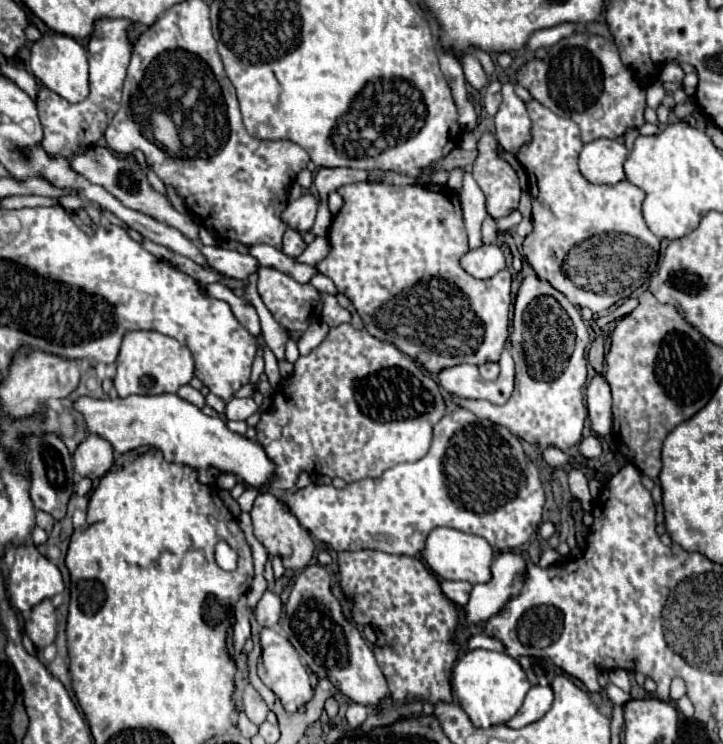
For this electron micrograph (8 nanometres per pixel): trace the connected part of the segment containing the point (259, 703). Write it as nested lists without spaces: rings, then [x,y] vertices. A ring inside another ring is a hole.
[[[248,684],[248,686],[244,688],[244,698],[242,698],[242,702],[244,702],[244,712],[246,712],[246,716],[248,716],[256,726],[260,726],[260,724],[266,720],[268,706],[266,706],[266,702],[260,698],[260,694],[254,690],[252,684]]]

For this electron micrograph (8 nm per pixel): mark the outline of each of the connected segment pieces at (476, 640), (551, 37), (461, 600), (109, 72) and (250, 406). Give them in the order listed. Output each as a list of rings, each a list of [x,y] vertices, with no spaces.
[[[474,636],[470,642],[468,642],[468,650],[476,650],[476,648],[486,648],[486,650],[498,650],[502,652],[504,646],[500,640],[496,638],[490,638],[490,636]]]
[[[564,23],[552,28],[546,28],[534,32],[528,40],[528,48],[536,50],[536,48],[550,48],[559,42],[562,38],[568,37],[575,32],[576,25],[574,23]]]
[[[442,580],[440,582],[442,586],[442,592],[458,606],[466,606],[468,598],[470,598],[470,590],[472,590],[472,584],[470,582],[448,582],[448,580]]]
[[[100,18],[94,22],[94,34],[88,42],[88,64],[90,64],[90,94],[86,100],[78,104],[70,104],[56,92],[46,86],[38,86],[36,106],[40,114],[40,122],[44,126],[42,148],[48,156],[70,160],[80,146],[98,144],[104,138],[106,126],[114,118],[122,98],[122,82],[126,78],[126,66],[132,54],[132,42],[128,32],[132,30],[132,22],[124,18]]]
[[[232,398],[226,402],[228,420],[246,420],[254,412],[258,412],[258,404],[252,398]]]

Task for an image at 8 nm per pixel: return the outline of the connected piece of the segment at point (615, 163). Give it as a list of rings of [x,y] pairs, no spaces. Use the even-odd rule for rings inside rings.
[[[594,140],[580,152],[580,172],[592,184],[616,184],[624,180],[622,164],[628,150],[618,140]]]

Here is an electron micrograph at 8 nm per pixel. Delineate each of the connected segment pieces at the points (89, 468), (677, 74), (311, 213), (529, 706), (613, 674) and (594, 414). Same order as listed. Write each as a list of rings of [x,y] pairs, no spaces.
[[[90,434],[74,452],[74,470],[86,478],[102,478],[114,464],[114,448],[104,438]]]
[[[666,64],[662,74],[660,74],[660,80],[664,80],[664,82],[678,82],[680,84],[684,80],[684,72],[682,72],[682,68],[678,64]]]
[[[304,194],[286,206],[286,210],[282,212],[282,222],[286,222],[288,228],[304,234],[312,228],[316,210],[318,210],[318,200],[312,194]]]
[[[532,686],[524,698],[522,708],[516,712],[514,718],[506,722],[508,728],[524,728],[536,720],[540,720],[552,706],[554,694],[550,686]]]
[[[620,668],[618,670],[610,670],[608,676],[610,676],[610,682],[612,684],[616,684],[618,688],[630,692],[630,678],[628,678],[628,672],[626,670],[620,670]]]
[[[596,374],[594,380],[586,388],[586,400],[588,400],[588,420],[590,428],[596,436],[606,436],[612,430],[612,398],[610,398],[610,386],[608,382]]]

